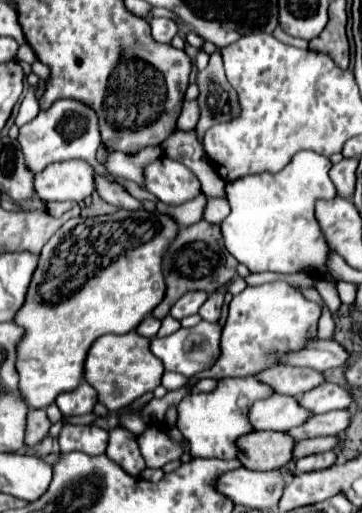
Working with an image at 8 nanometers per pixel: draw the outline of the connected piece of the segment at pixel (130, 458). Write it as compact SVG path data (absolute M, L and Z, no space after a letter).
M125 427L109 429L109 447L105 453L115 463L119 463L123 469L127 469L127 473L131 473L133 477L137 477L141 469L145 469L145 461L139 453L137 439Z

